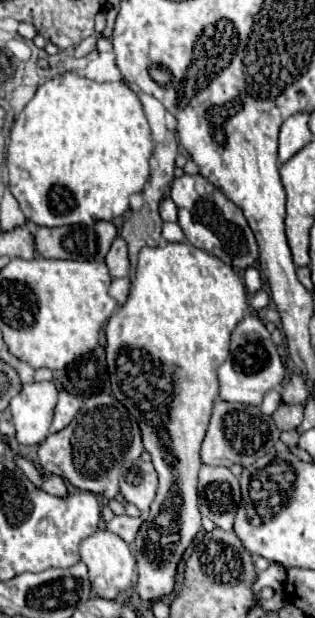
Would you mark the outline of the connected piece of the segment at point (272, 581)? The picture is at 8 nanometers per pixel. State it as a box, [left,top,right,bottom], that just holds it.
[252,563,286,595]

